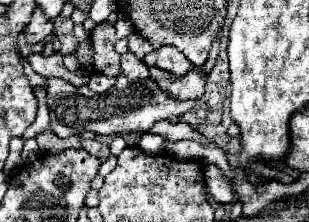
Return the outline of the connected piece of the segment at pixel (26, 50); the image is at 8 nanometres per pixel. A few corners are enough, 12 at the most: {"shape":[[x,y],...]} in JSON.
{"shape":[[25,31],[18,37],[18,49],[23,57],[33,53],[41,54],[42,47],[34,47],[26,42]]}

